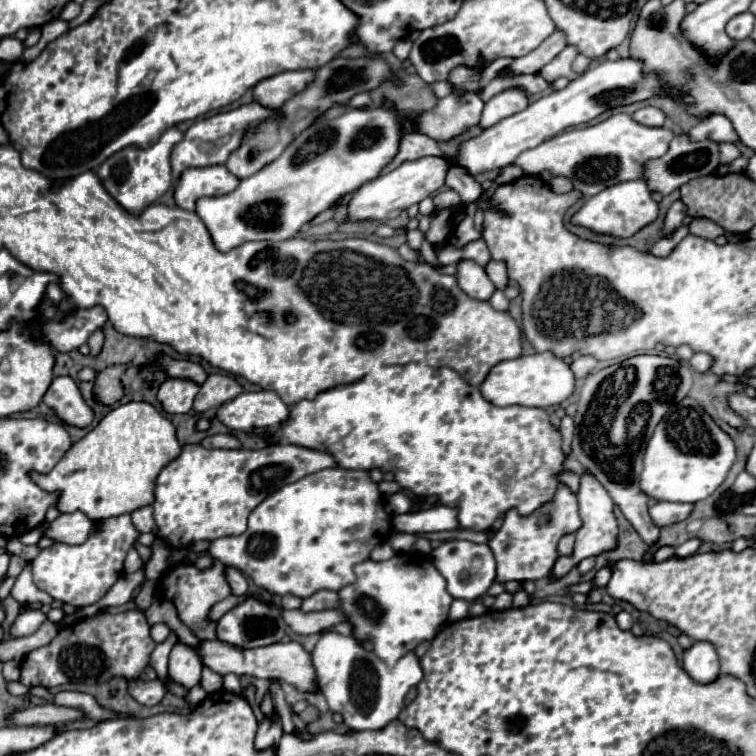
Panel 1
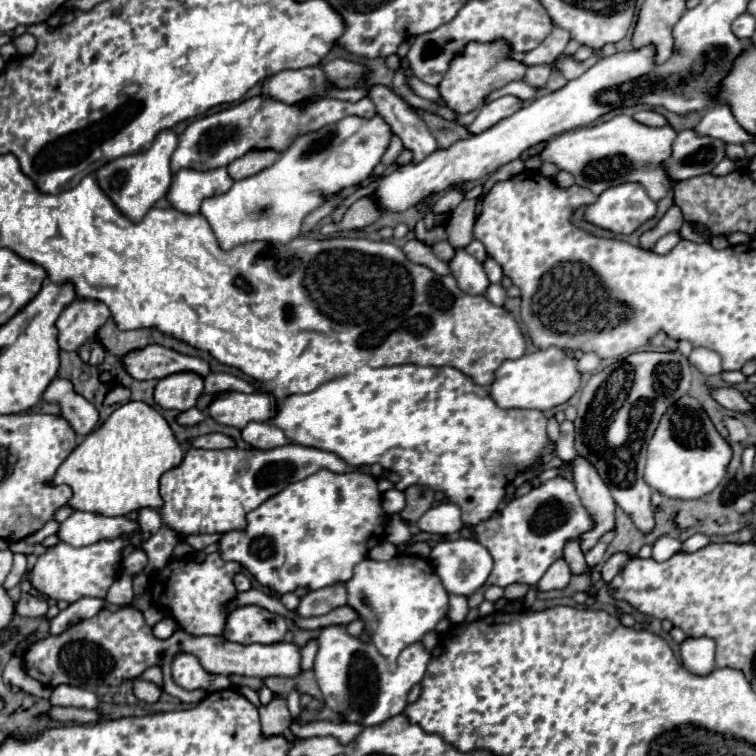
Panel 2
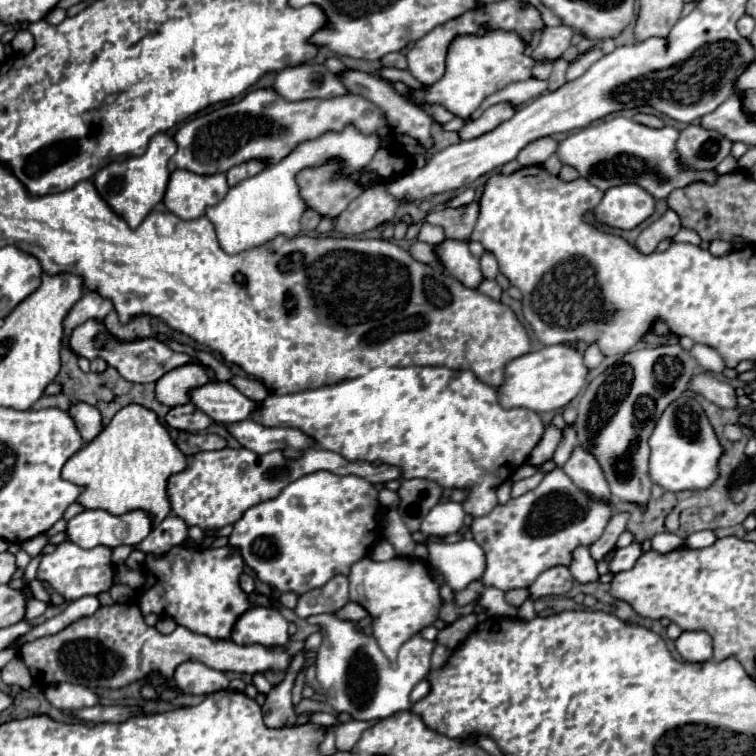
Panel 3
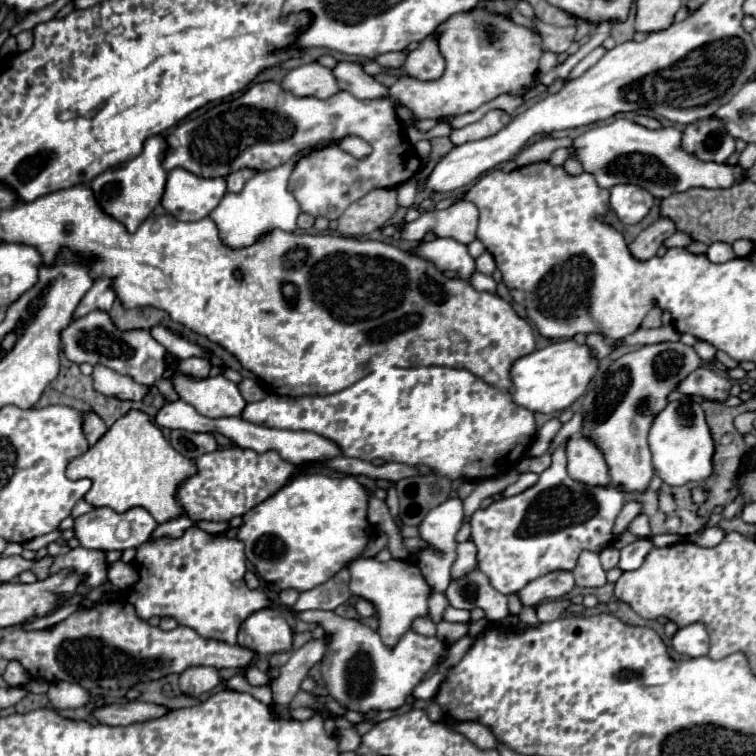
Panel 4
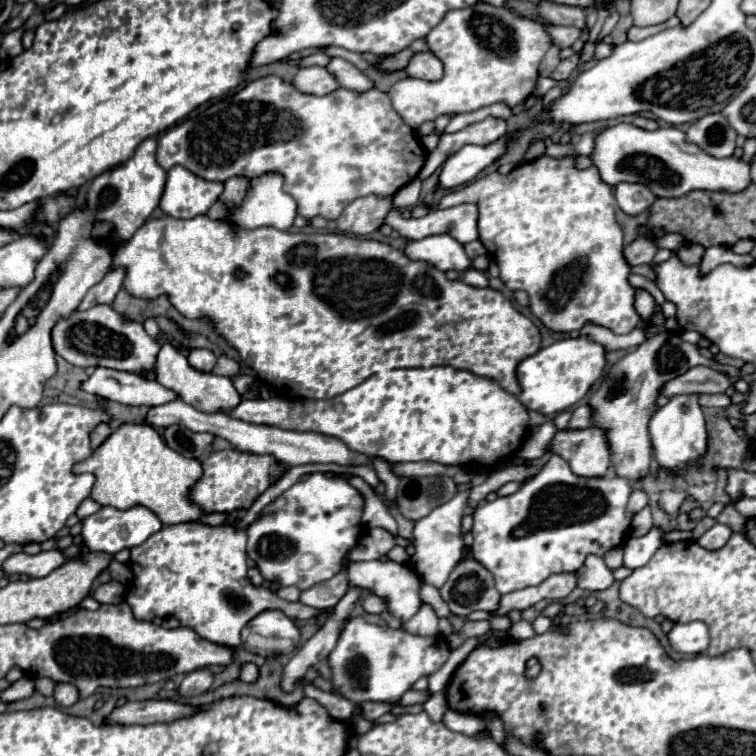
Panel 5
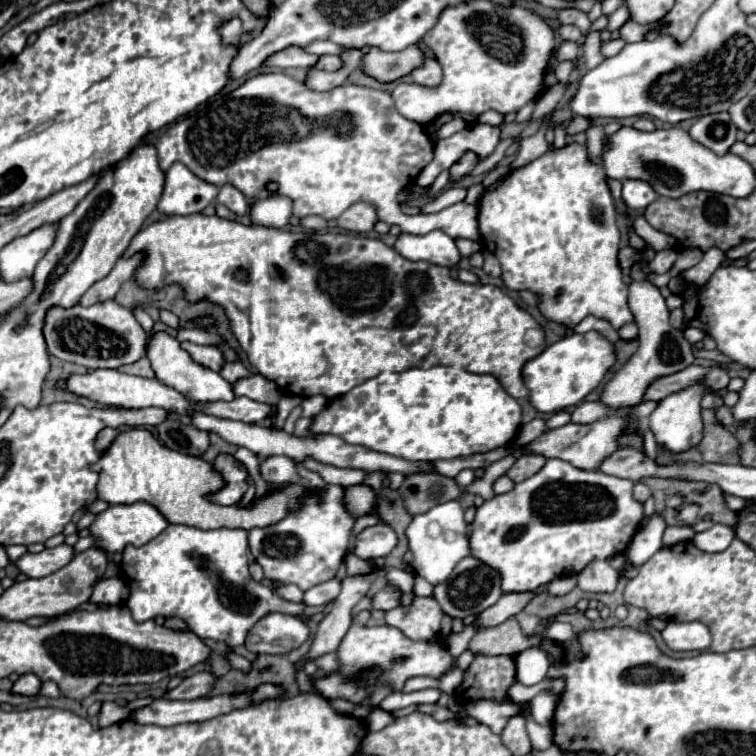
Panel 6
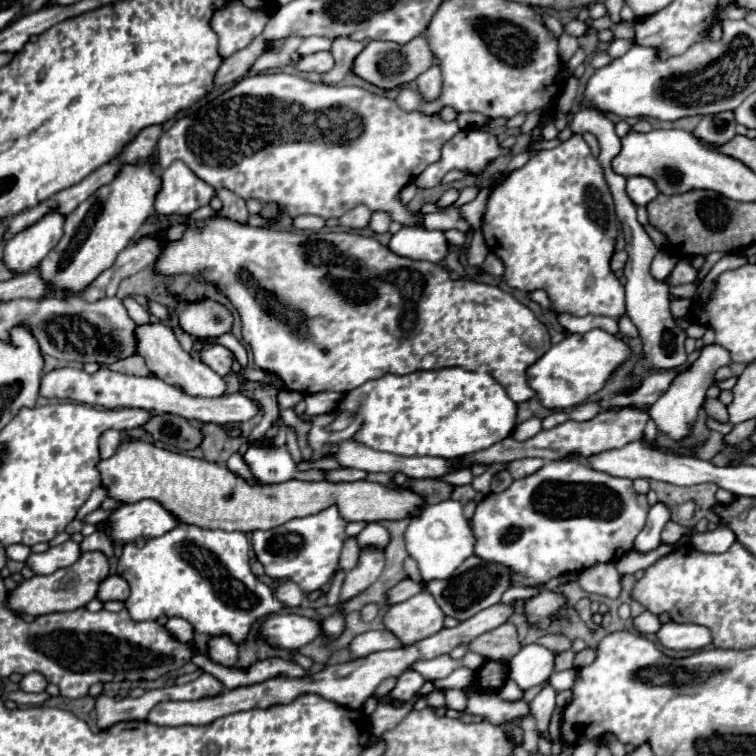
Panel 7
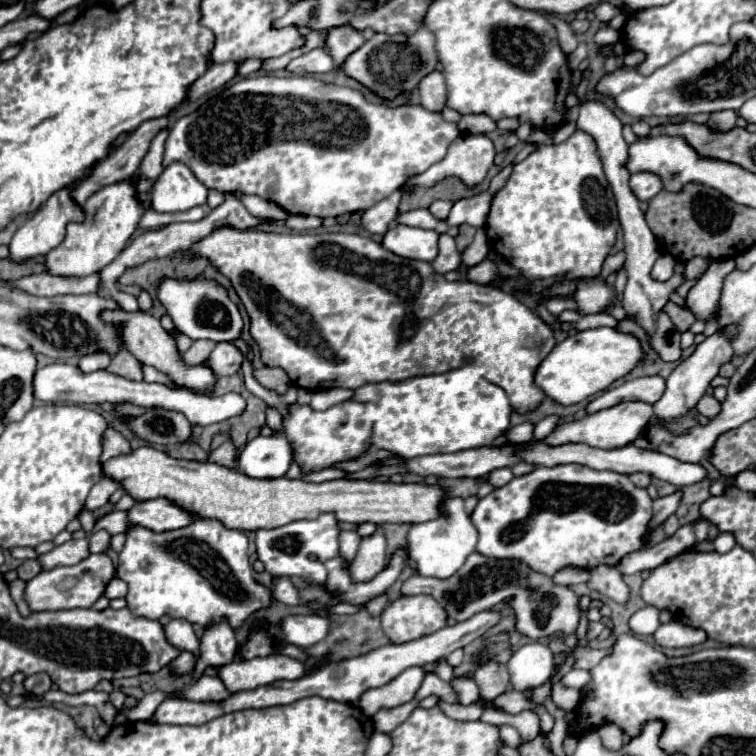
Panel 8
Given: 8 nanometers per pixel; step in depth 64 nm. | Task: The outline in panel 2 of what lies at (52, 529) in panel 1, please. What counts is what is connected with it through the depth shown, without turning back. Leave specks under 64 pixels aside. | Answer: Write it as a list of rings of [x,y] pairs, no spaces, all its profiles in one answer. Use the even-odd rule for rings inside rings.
[[[74,512],[68,520],[62,522],[60,540],[72,546],[88,546],[100,540],[118,540],[126,538],[132,544],[142,540],[142,528],[136,518],[108,518],[94,512]]]

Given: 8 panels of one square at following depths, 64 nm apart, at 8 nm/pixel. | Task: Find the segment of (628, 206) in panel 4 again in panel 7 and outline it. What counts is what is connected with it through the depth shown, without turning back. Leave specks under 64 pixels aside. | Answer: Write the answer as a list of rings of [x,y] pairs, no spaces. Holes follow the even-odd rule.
[[[630,176],[626,192],[636,206],[646,206],[650,200],[654,200],[660,194],[656,184],[652,184],[652,180],[648,180],[646,176]]]

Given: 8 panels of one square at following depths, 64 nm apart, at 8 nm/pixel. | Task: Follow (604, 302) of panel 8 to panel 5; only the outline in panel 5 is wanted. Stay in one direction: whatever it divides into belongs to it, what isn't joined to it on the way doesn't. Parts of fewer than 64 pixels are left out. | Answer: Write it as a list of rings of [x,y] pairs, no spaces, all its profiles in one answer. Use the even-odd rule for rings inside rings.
[[[540,156],[516,166],[506,176],[492,172],[460,190],[446,192],[436,206],[418,204],[412,208],[412,216],[420,218],[462,202],[474,202],[480,210],[480,242],[500,266],[500,280],[510,290],[526,290],[530,294],[530,310],[548,330],[572,332],[580,330],[584,322],[594,322],[610,328],[614,334],[628,334],[638,326],[640,318],[634,310],[636,288],[628,284],[630,266],[622,256],[622,230],[614,218],[616,200],[612,188],[600,180],[596,168],[576,168],[576,156],[564,156],[560,160]]]

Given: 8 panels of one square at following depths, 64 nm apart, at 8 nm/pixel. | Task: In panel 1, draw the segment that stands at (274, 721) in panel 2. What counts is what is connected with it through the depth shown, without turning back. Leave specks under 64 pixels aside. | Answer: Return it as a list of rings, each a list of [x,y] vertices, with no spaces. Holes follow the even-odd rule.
[[[274,712],[272,716],[264,716],[264,720],[258,728],[258,734],[256,734],[256,750],[264,750],[264,748],[278,744],[282,734],[284,734],[284,730],[282,730],[282,720],[280,720],[278,712]]]

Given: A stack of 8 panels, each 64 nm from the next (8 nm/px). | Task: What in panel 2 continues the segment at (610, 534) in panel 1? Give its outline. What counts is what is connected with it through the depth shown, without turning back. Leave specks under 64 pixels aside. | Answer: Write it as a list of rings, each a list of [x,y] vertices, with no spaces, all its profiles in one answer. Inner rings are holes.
[[[576,456],[570,462],[568,470],[574,476],[574,484],[582,504],[596,522],[594,530],[584,534],[580,540],[582,550],[590,550],[604,532],[614,528],[616,502],[612,500],[608,486],[604,484],[604,480],[600,480],[600,474],[596,472],[596,468],[592,468],[592,464],[588,464],[588,460],[580,460],[580,456]],[[556,560],[546,574],[540,578],[540,582],[536,584],[538,592],[548,592],[548,590],[564,590],[570,582],[571,571],[566,560]]]

